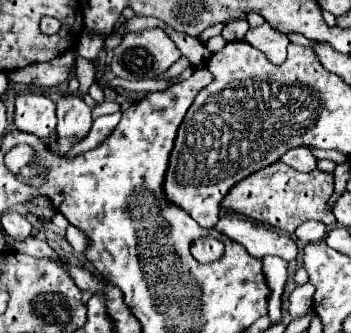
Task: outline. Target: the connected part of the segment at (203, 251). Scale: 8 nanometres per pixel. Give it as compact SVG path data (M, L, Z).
M202 237L191 244L190 251L198 262L205 264L217 260L224 252L224 245L212 237Z

